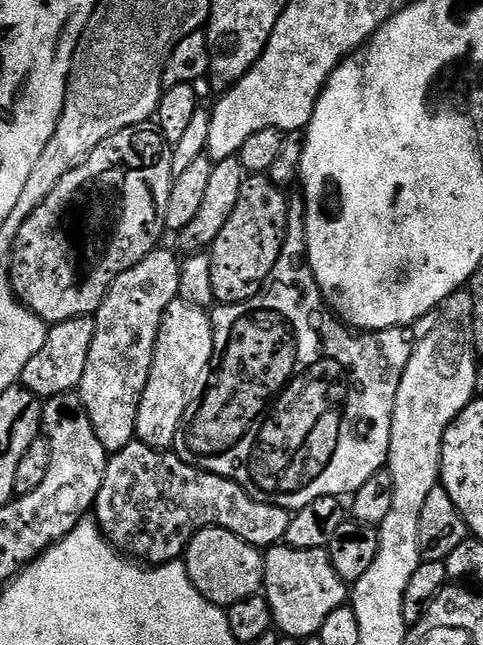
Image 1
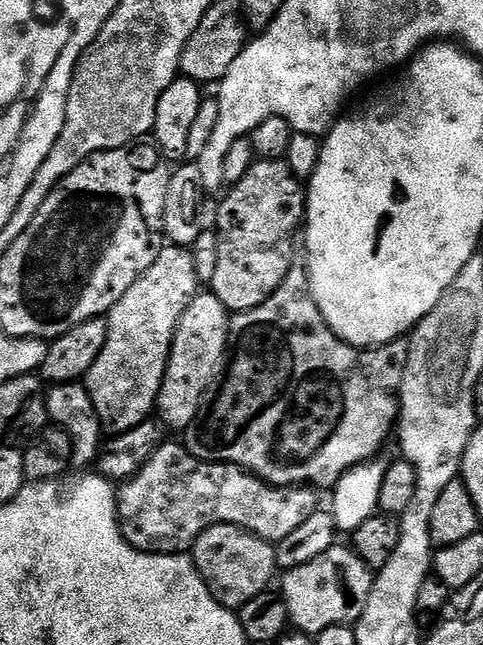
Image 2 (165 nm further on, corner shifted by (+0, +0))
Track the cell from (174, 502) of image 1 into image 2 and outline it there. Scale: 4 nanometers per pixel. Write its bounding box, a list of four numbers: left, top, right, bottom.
[116,443,318,556]

